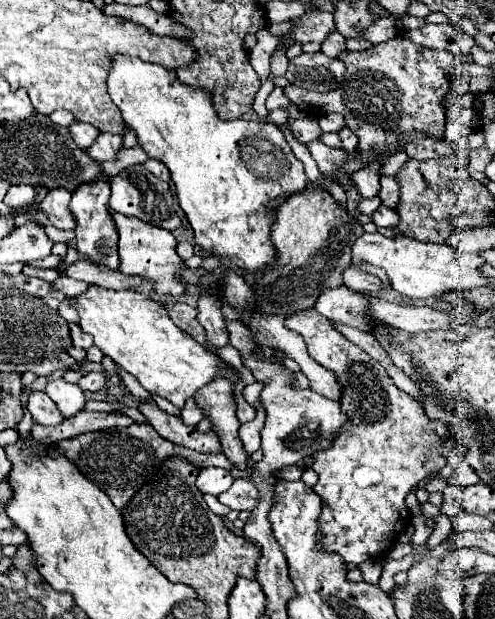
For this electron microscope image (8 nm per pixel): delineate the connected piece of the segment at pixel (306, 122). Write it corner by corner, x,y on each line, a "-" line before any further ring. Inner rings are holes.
302,117
302,119
286,119
286,123
284,123
292,133
294,133
294,137
298,139
298,141
302,141
302,143
308,143
308,141
312,141
312,139
316,139
320,133
322,133
322,129
318,127
318,121
316,119
312,119
312,117

